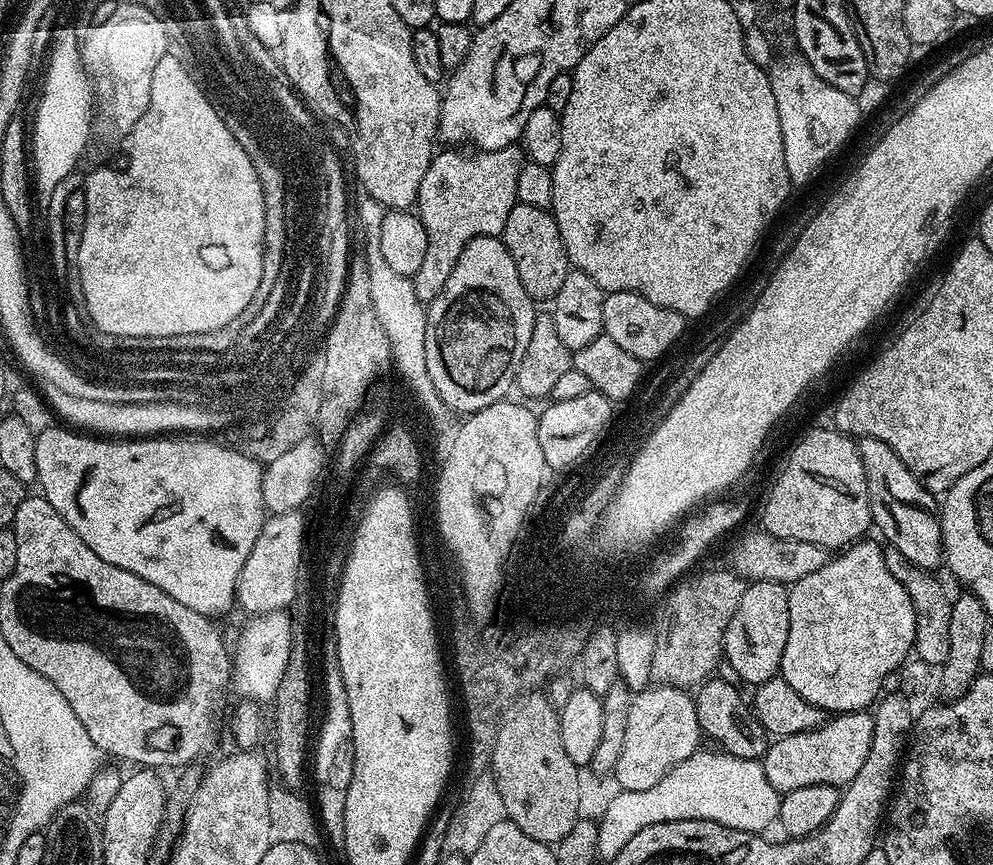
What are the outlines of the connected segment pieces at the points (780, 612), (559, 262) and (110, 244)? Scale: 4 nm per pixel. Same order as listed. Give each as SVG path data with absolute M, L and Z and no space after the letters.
M769 580L749 583L742 602L738 602L738 610L734 610L734 618L730 618L730 626L726 626L723 659L738 670L738 678L745 685L761 684L779 673L786 634L790 634L788 588Z
M517 202L514 210L510 210L510 218L506 218L502 239L506 250L510 250L510 258L514 258L514 267L526 294L530 294L533 302L551 301L558 290L562 290L562 282L566 282L570 270L566 246L562 234L558 234L558 222L551 211Z
M184 67L180 70L180 74L176 78L172 78L160 92L152 90L152 108L148 108L148 116L144 116L144 120L140 120L140 128L136 128L136 136L132 136L132 144L128 144L128 156L132 156L132 168L123 168L122 174L116 176L116 172L100 172L97 169L89 171L89 176L85 178L82 191L86 198L86 226L82 230L82 242L78 250L78 262L76 266L81 274L82 289L86 298L86 309L92 319L92 324L100 328L107 335L114 336L150 336L159 338L161 336L181 336L182 334L202 334L203 332L213 332L222 326L235 325L236 321L244 315L250 308L250 297L254 294L254 289L258 286L258 281L262 279L262 258L264 257L264 195L262 194L262 186L258 182L258 174L254 166L251 164L250 158L246 152L238 144L238 140L234 138L234 134L226 126L226 122L222 120L218 113L215 112L214 106L207 101L202 90L198 88L198 83L188 80L188 76L184 76Z

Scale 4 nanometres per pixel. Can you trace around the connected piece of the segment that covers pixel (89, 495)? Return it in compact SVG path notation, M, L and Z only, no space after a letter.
M67 427L48 428L36 437L36 457L38 458L39 491L45 500L66 518L66 522L110 566L122 566L122 570L130 570L130 574L138 574L138 578L146 578L158 590L170 594L182 606L190 606L190 610L198 610L198 614L209 618L217 618L223 612L228 612L236 604L236 583L242 574L242 566L246 566L246 558L250 558L250 550L254 550L254 542L258 542L258 534L262 530L266 519L266 509L262 496L262 480L264 468L258 460L254 460L241 451L239 447L227 448L224 444L215 444L212 438L181 438L174 442L153 442L137 444L121 444L102 442L95 436L82 438L75 431Z

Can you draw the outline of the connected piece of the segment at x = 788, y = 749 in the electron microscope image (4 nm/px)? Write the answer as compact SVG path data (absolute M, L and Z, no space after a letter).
M841 712L818 728L773 739L762 757L766 779L781 794L802 786L834 786L843 789L862 770L874 738L872 712Z

